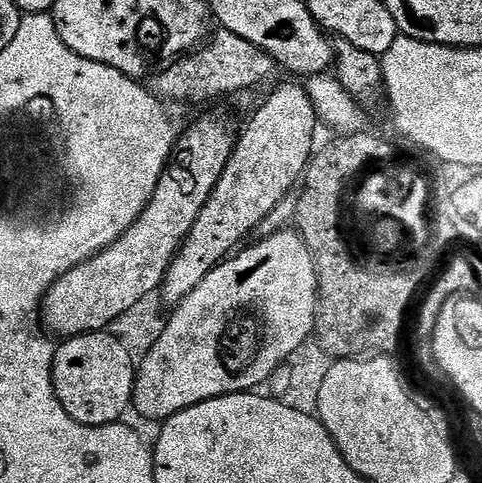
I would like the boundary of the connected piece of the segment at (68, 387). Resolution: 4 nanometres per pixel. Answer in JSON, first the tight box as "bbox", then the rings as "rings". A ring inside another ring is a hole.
{"bbox":[54,331,136,425],"rings":[[[103,331],[65,338],[55,348],[54,390],[60,407],[81,425],[117,425],[132,409],[136,361],[127,348]]]}

